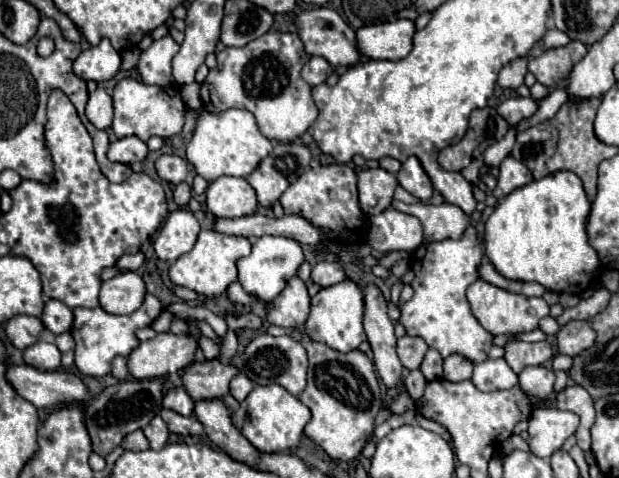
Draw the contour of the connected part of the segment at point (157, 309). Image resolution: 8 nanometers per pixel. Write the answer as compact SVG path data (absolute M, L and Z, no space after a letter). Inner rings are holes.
M146 295L142 307L136 309L132 315L110 315L102 307L96 307L96 309L76 307L72 311L74 311L74 325L72 325L70 333L76 341L74 365L78 367L78 371L82 375L104 377L110 373L112 359L116 355L128 355L130 351L134 351L134 347L138 347L140 341L136 337L136 331L150 327L152 321L162 313L162 305L154 295Z

